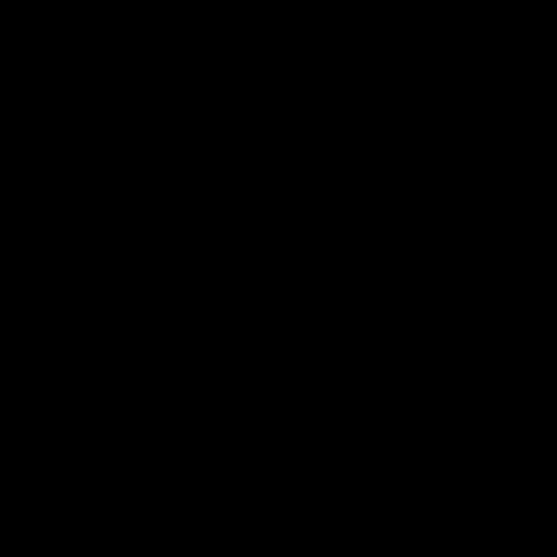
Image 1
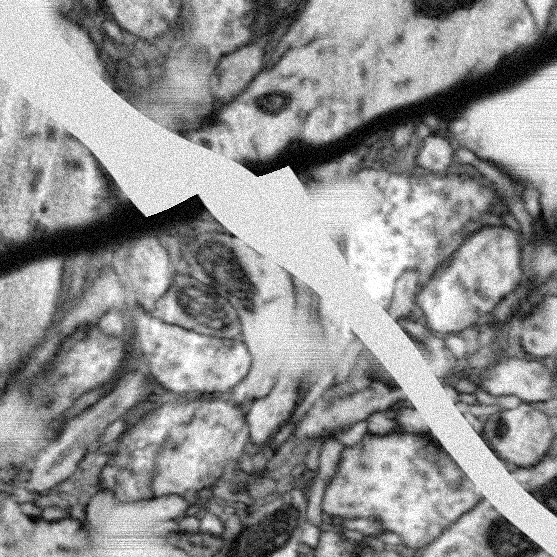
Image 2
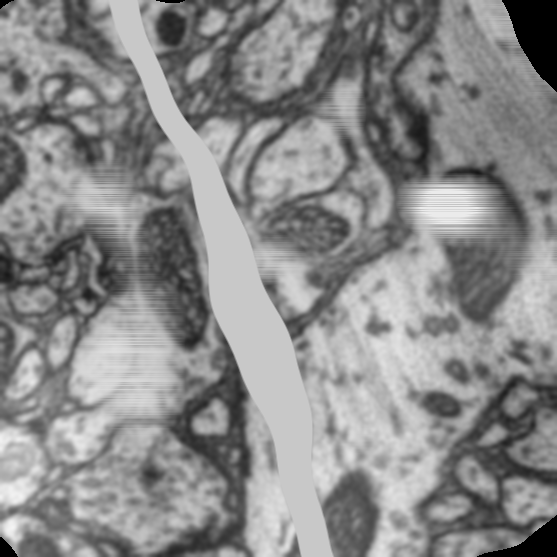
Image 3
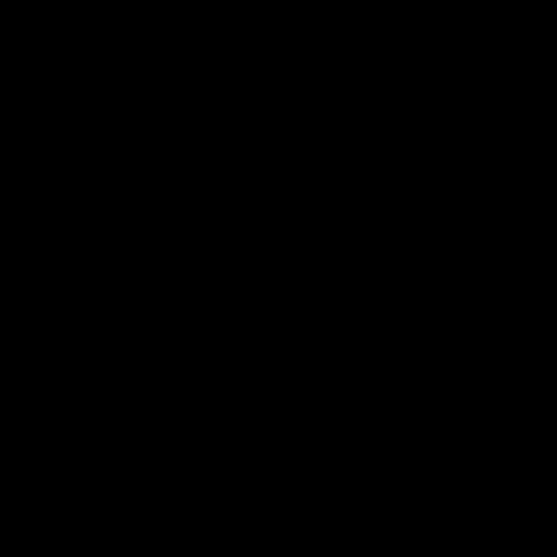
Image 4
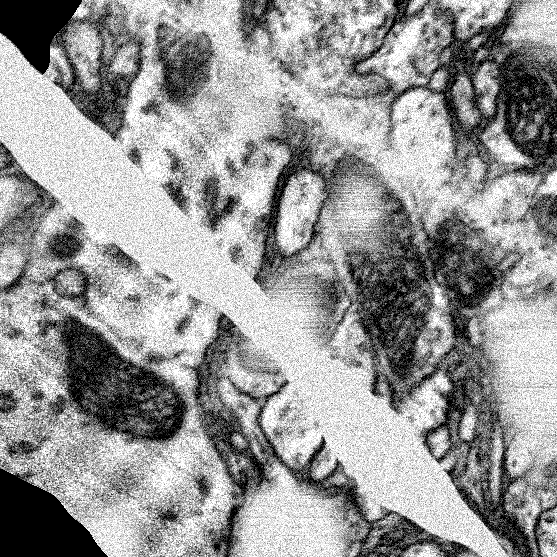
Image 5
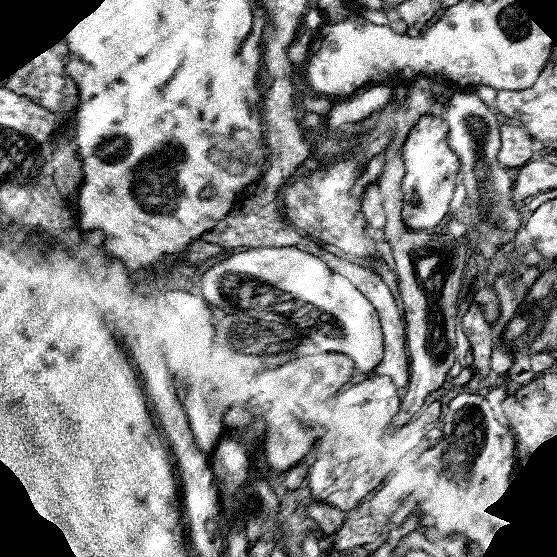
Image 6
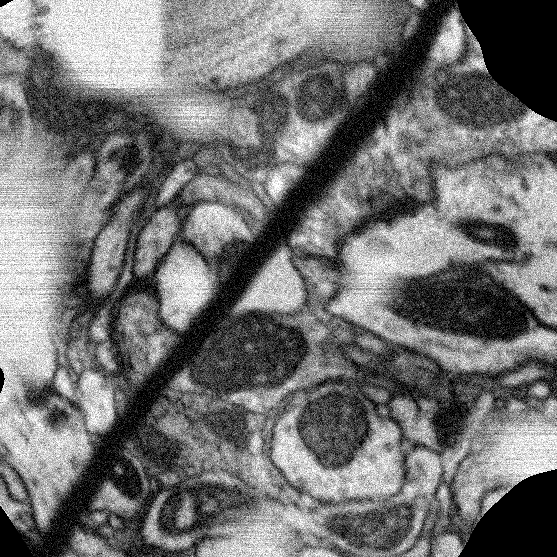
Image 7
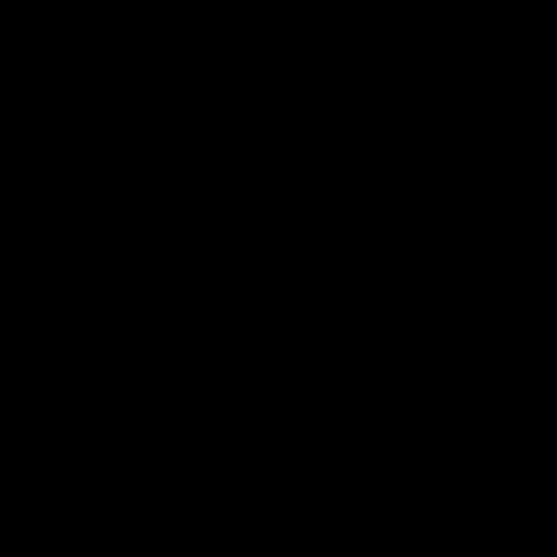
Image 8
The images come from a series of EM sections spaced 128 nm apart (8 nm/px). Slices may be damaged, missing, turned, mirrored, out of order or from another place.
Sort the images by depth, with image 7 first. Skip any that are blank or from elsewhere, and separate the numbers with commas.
7, 6, 2, 3, 5

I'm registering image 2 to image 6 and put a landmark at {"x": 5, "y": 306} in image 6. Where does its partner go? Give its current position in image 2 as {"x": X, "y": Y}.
{"x": 31, "y": 148}

